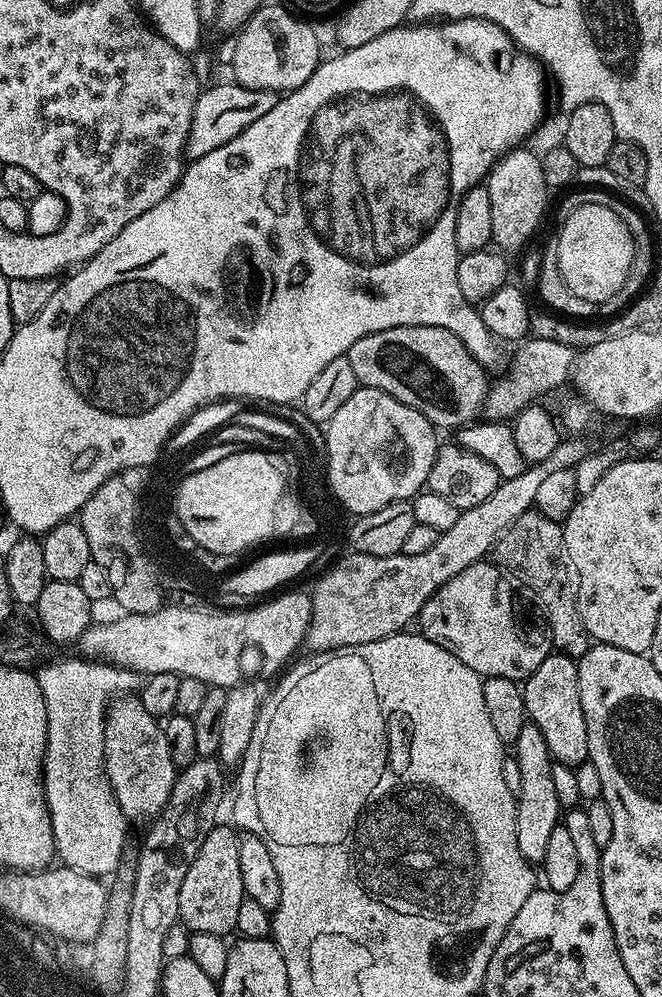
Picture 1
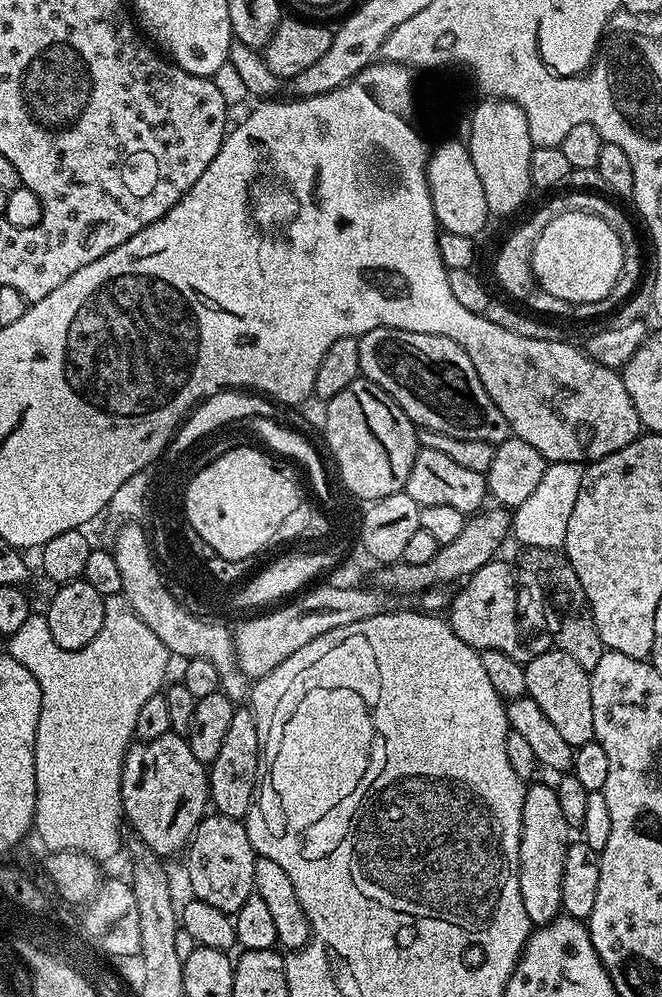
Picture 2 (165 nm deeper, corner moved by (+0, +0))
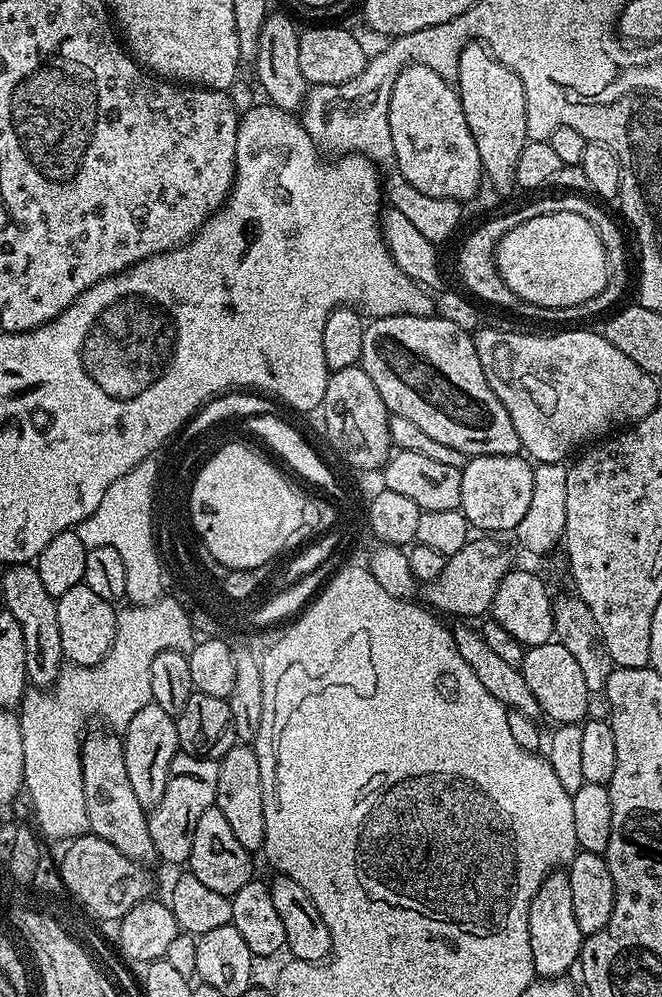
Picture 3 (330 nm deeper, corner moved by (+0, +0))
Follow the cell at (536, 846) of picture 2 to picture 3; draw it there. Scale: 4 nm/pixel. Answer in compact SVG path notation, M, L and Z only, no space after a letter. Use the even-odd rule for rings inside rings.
M554 871L542 882L542 886L530 902L528 929L537 977L564 978L569 975L568 971L571 968L573 971L577 967L580 946L585 936L578 930L578 922L574 918L574 901L570 894L567 871Z

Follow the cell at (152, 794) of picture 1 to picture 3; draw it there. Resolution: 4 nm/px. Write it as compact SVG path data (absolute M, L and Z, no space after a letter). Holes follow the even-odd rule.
M177 751L170 762L166 794L162 796L162 802L151 809L148 817L150 838L154 838L156 855L161 861L164 859L168 864L187 865L194 846L194 830L198 830L198 818L202 818L202 814L206 814L206 810L216 803L219 773L217 761L203 760Z

